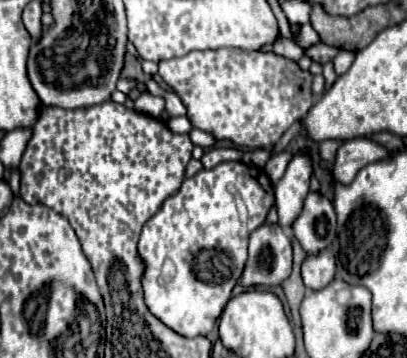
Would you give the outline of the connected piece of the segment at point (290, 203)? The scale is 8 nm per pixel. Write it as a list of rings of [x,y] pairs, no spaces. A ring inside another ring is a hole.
[[[293,155],[283,179],[275,185],[275,207],[281,227],[291,227],[303,209],[303,201],[309,193],[309,177],[313,173],[311,159],[307,155]]]

